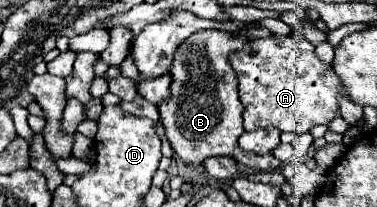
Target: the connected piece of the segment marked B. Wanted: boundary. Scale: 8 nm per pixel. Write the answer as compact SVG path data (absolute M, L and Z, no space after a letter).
M201 30L179 44L173 54L171 96L159 104L165 136L171 148L185 164L201 166L205 158L229 156L253 170L277 170L281 162L273 154L253 154L239 148L237 138L243 134L243 104L237 94L237 74L229 64L229 56L241 50L251 38L225 30Z

